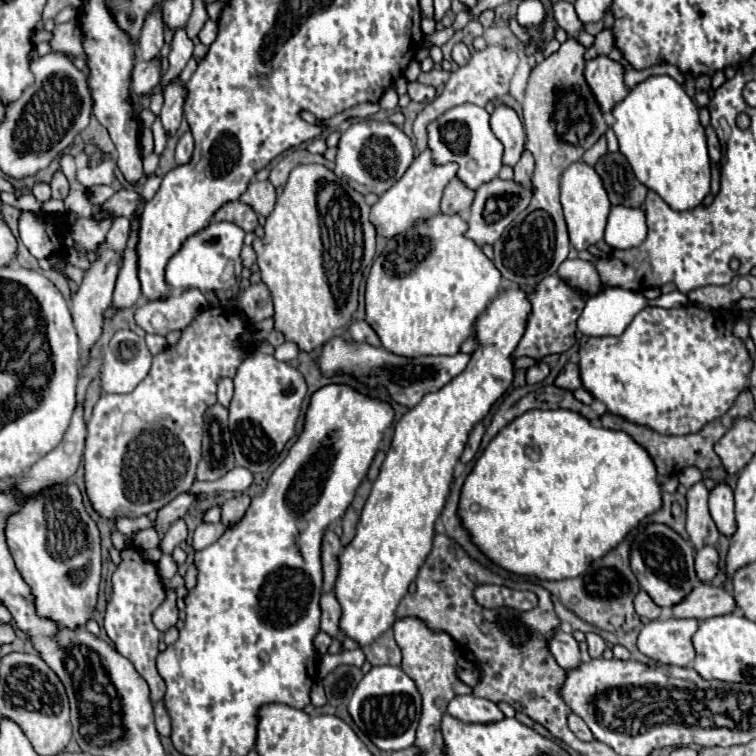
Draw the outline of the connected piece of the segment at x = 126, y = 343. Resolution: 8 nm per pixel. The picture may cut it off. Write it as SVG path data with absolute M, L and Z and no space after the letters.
M119 330L103 350L101 388L107 394L133 392L151 370L145 340L131 330Z

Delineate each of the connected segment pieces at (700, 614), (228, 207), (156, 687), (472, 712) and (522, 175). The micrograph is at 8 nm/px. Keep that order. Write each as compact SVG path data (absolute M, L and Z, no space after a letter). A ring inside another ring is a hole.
M711 584L697 586L681 604L673 606L675 618L713 618L731 614L737 610L735 598L725 588L715 588Z
M241 200L223 204L223 206L215 212L213 220L217 220L217 222L221 222L221 220L233 222L233 224L241 226L245 232L251 232L251 230L255 230L255 226L257 226L257 214L255 214L255 210L253 210L251 206L247 206L245 202L241 202Z
M133 546L121 550L121 564L117 564L113 576L111 576L111 598L107 600L107 610L105 610L105 632L109 640L113 642L115 650L125 656L139 676L147 682L149 686L149 696L151 702L157 704L163 694L165 694L165 682L161 680L157 668L155 668L155 658L159 654L157 644L161 640L161 632L153 626L151 614L163 604L165 600L165 588L159 576L159 570L155 562L147 560L139 548L139 552L133 552ZM139 554L139 560L137 560Z
M473 694L455 696L449 702L447 712L463 722L495 722L503 718L503 712L495 706L495 702L477 698Z
M529 150L523 152L521 160L517 162L517 166L515 166L513 170L515 170L515 176L513 176L515 184L523 184L523 186L527 186L527 184L531 182L531 174L533 174L533 156L531 156Z

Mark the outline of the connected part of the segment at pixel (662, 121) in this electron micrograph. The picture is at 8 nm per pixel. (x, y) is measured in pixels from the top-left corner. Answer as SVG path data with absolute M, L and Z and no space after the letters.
M651 76L613 108L613 118L613 132L619 140L619 150L631 164L631 170L641 184L657 192L673 210L691 210L703 204L711 190L711 160L707 154L705 130L699 122L699 110L695 102L685 94L681 84L677 84L671 76Z

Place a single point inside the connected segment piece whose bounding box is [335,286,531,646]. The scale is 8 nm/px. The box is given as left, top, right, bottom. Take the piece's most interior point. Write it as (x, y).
(397, 525)

